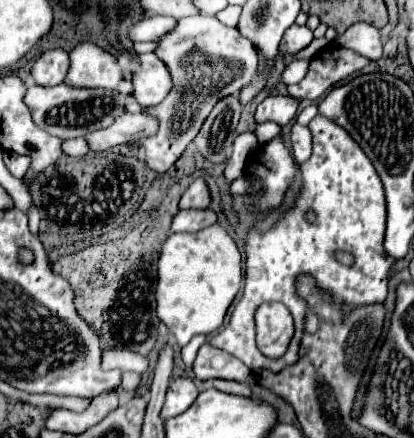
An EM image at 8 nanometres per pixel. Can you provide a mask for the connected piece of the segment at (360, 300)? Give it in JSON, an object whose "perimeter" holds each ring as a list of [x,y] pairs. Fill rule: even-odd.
{"perimeter":[[[317,115],[315,117],[315,133],[317,133],[315,135],[317,139],[313,139],[313,155],[301,166],[301,168],[304,168],[302,170],[303,185],[296,196],[295,204],[288,209],[281,209],[279,213],[281,217],[274,222],[270,229],[263,231],[260,236],[259,233],[249,231],[247,247],[245,247],[247,249],[247,263],[245,263],[245,289],[243,289],[243,297],[233,307],[229,325],[223,331],[219,331],[217,335],[213,335],[211,341],[209,341],[213,347],[223,349],[223,351],[231,353],[233,357],[241,359],[251,371],[271,369],[271,371],[277,373],[283,367],[287,367],[287,365],[297,361],[297,351],[299,351],[301,337],[303,337],[303,317],[305,317],[305,303],[303,303],[303,299],[299,299],[295,295],[295,277],[299,273],[312,275],[317,279],[321,289],[331,291],[337,301],[347,303],[351,307],[369,305],[369,303],[383,303],[385,297],[387,297],[389,273],[391,273],[391,267],[395,265],[395,259],[389,257],[385,253],[385,249],[383,249],[383,233],[385,233],[385,221],[387,221],[387,203],[385,203],[385,195],[383,195],[385,193],[383,183],[381,183],[373,163],[369,161],[369,157],[349,137],[349,133],[343,127],[339,127],[337,123],[333,125],[333,121]],[[307,209],[313,209],[317,213],[317,223],[315,225],[305,223],[303,217],[305,217]],[[331,249],[345,249],[345,251],[353,253],[355,255],[355,265],[353,267],[345,267],[345,265],[333,261],[331,259]],[[265,301],[281,301],[293,313],[295,335],[293,335],[293,339],[291,339],[291,343],[289,343],[289,347],[287,347],[287,351],[285,351],[285,355],[281,359],[265,357],[257,349],[257,345],[255,345],[255,321],[253,321],[253,313]]]}

